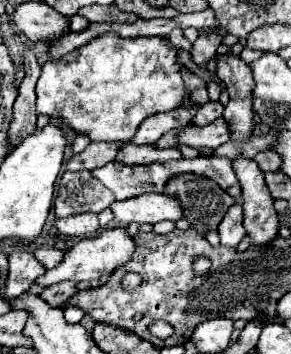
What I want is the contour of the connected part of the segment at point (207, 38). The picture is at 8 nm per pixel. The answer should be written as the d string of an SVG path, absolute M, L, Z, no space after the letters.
M204 34L200 36L194 44L192 44L192 50L190 50L190 56L194 60L194 64L198 68L206 68L206 64L216 56L216 50L220 46L220 40L222 36L220 34Z

